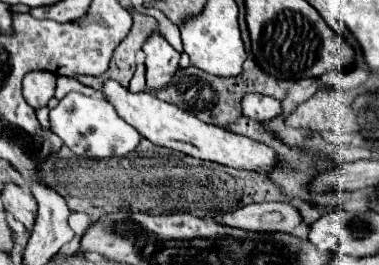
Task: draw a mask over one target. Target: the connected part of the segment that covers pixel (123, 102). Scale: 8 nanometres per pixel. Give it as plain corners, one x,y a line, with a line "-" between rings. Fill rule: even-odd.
106,79
102,83
102,95
124,121
128,121
144,139
148,139
154,145
162,145
162,147
176,149
176,151
182,151
186,155
192,155
192,157
198,157
204,161
224,163
224,165
248,169
248,171
260,171
260,169
266,171
276,163
276,155
270,147
266,147
258,141
252,141
248,137
230,133
224,127
204,123
204,121
196,119
192,113
186,113
184,109
180,109
176,105
160,101
158,97
150,95
148,91
132,93
118,81

